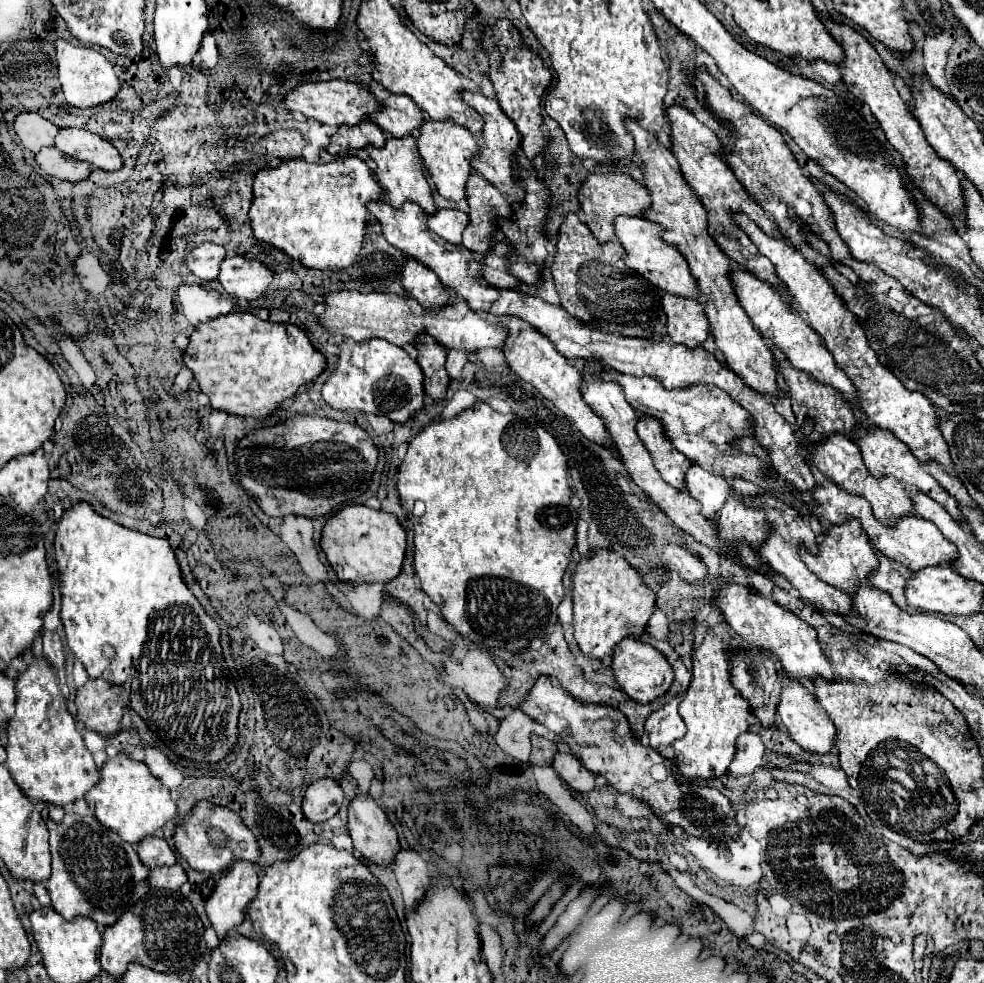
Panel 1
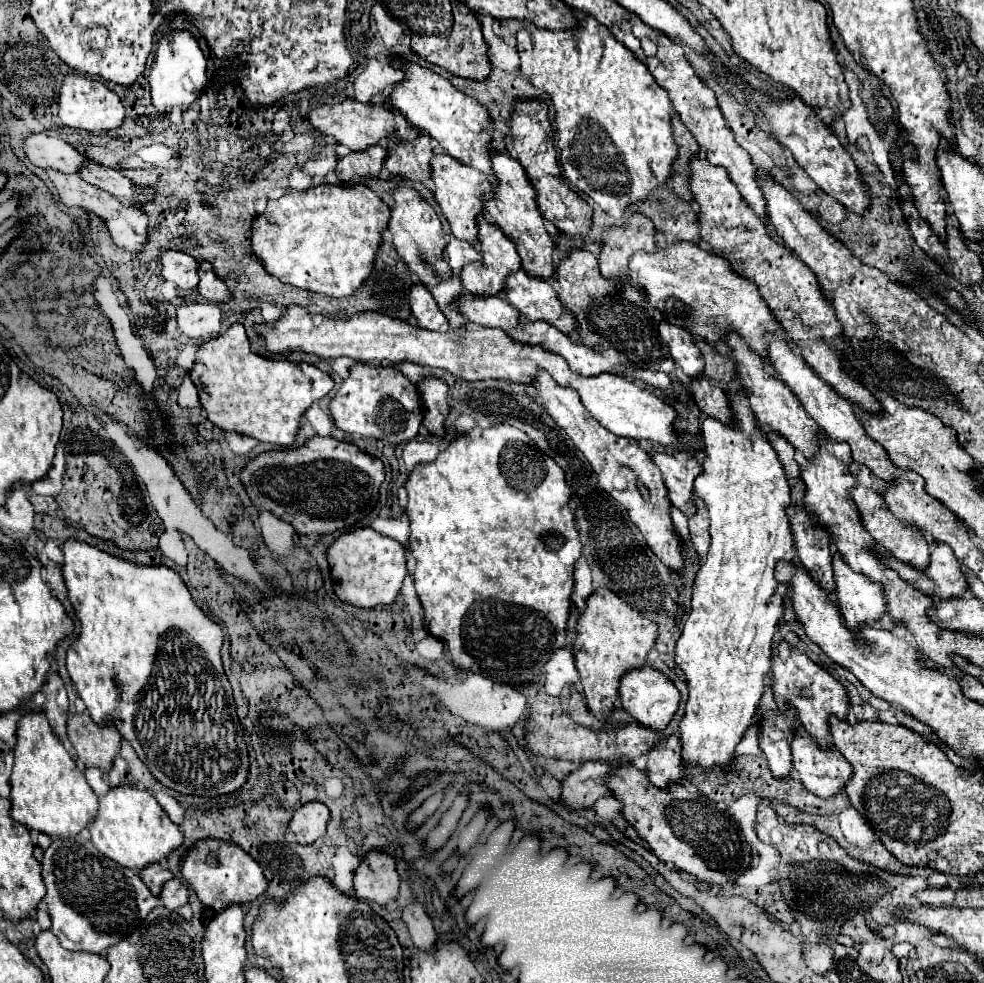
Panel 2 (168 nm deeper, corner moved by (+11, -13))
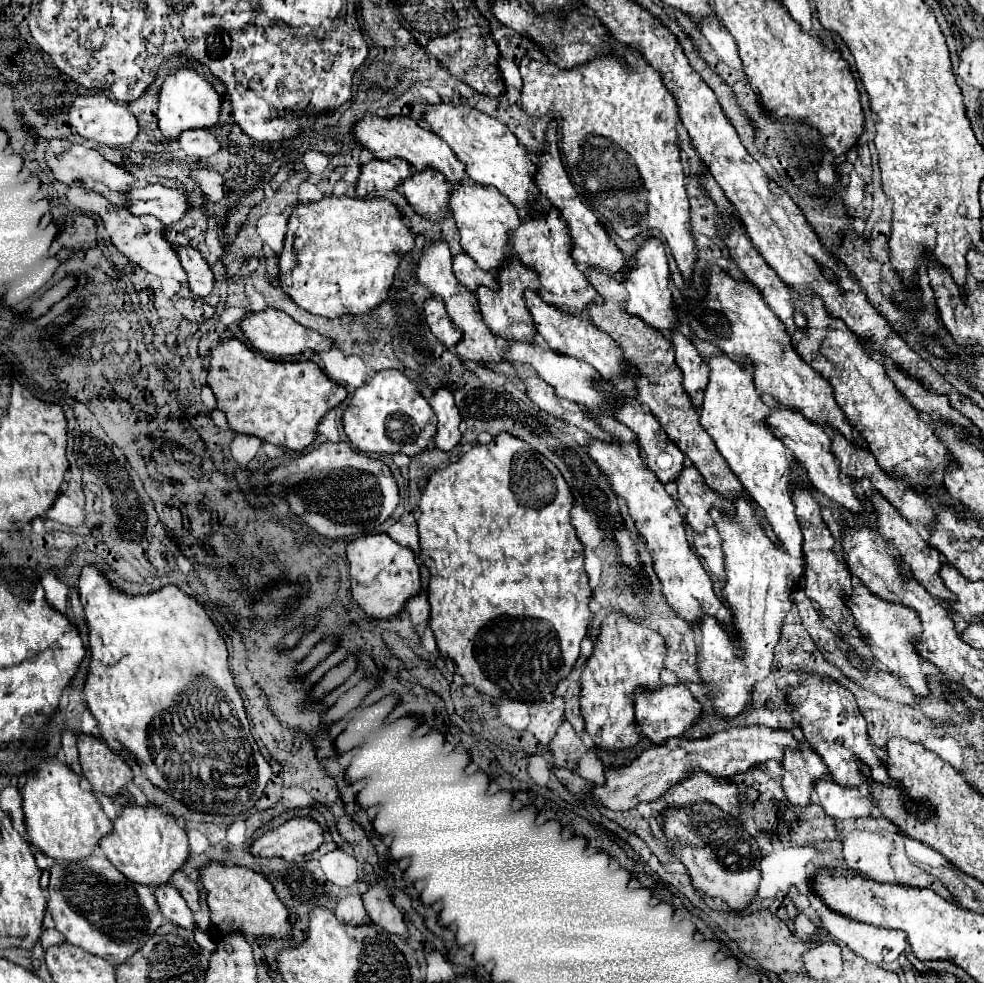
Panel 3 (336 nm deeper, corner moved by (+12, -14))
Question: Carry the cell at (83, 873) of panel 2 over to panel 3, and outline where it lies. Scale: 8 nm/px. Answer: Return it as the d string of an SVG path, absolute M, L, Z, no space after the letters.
M89 855L81 861L55 861L49 873L47 909L53 915L55 929L67 943L113 965L139 951L147 935L153 935L163 923L153 891L147 885L131 883L105 855Z

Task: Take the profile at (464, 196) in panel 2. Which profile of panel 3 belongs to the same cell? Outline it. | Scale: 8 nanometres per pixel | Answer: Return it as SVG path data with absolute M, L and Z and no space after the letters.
M463 179L463 183L457 183L451 189L449 207L459 229L463 251L471 255L475 263L485 271L497 271L497 267L503 265L503 261L509 257L509 253L505 251L507 231L515 229L521 223L513 203L505 195L501 195L495 187L479 185L469 179Z

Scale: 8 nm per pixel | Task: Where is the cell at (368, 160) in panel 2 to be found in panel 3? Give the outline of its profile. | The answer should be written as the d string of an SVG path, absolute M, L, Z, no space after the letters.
M391 157L389 161L373 159L361 165L361 175L355 183L355 193L357 197L369 197L379 191L391 191L411 173L413 171L405 159L399 157Z

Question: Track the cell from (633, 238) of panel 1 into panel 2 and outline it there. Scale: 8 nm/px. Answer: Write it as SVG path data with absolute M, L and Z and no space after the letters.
M680 242L676 246L656 248L654 254L644 250L636 252L630 260L630 274L642 290L650 306L678 326L684 326L694 338L720 340L730 332L740 334L746 344L762 360L768 362L766 334L782 334L790 342L788 334L780 330L780 324L772 318L768 304L760 298L758 286L730 270L730 262L712 252L700 250L694 242Z

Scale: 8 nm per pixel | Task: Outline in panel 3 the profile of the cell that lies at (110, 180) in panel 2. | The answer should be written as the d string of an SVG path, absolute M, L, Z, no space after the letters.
M147 185L147 187L129 187L125 191L127 211L131 215L155 215L165 225L177 223L187 211L185 191L167 189L163 185Z

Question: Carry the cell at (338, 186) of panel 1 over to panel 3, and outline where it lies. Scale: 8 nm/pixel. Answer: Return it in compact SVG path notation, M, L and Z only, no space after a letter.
M323 197L311 203L297 203L287 225L283 247L291 251L279 253L279 281L281 289L309 313L335 319L345 313L363 315L375 309L385 297L393 283L395 269L405 251L413 249L413 235L403 225L399 209L383 197L359 199L359 197Z

